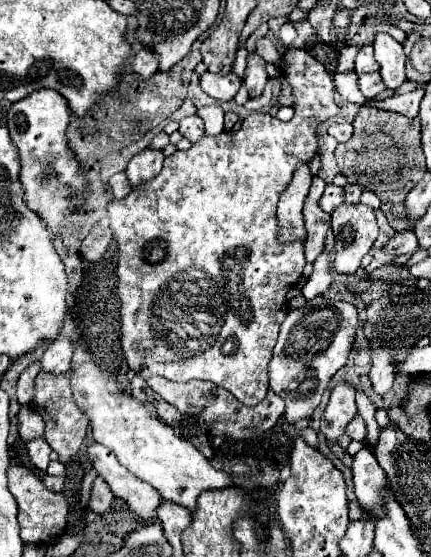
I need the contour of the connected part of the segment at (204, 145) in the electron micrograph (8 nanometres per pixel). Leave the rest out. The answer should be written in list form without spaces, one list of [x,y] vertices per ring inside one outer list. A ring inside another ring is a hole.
[[[264,36],[258,40],[256,52],[268,64],[278,67],[286,60],[282,68],[284,80],[292,84],[296,98],[290,122],[254,112],[242,122],[238,132],[222,132],[218,138],[204,136],[190,150],[176,150],[164,160],[158,176],[132,188],[126,198],[108,204],[110,228],[118,242],[120,338],[130,370],[144,378],[158,374],[176,382],[210,380],[230,390],[246,406],[256,406],[268,392],[266,366],[272,358],[280,324],[288,314],[286,294],[298,284],[306,264],[304,241],[278,242],[276,204],[298,164],[314,158],[318,148],[316,126],[340,114],[330,72],[306,50],[288,48],[283,58],[273,41]],[[154,240],[166,242],[166,256],[156,264],[152,264]]]

